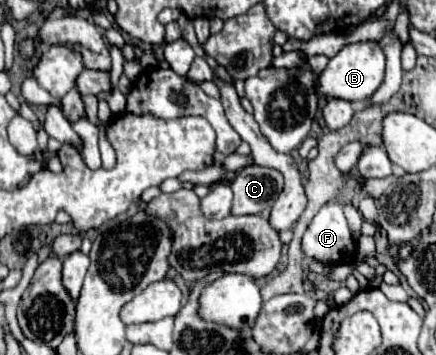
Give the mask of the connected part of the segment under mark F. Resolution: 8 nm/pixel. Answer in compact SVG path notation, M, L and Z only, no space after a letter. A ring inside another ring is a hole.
M338 202L324 204L312 218L302 238L302 252L308 258L326 264L346 264L354 258L356 238L352 236Z

